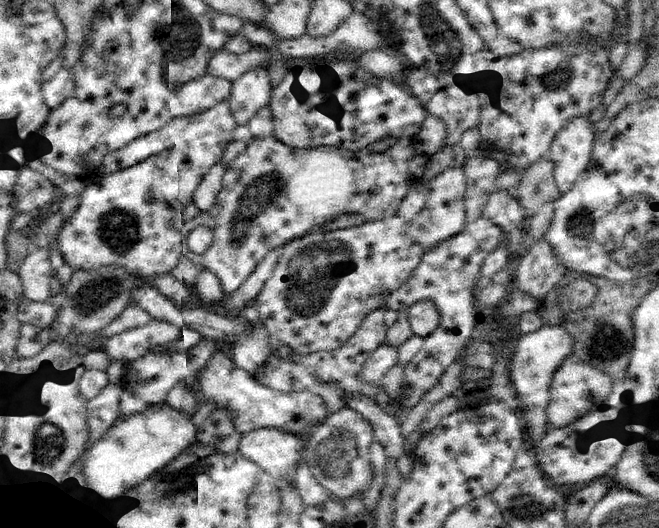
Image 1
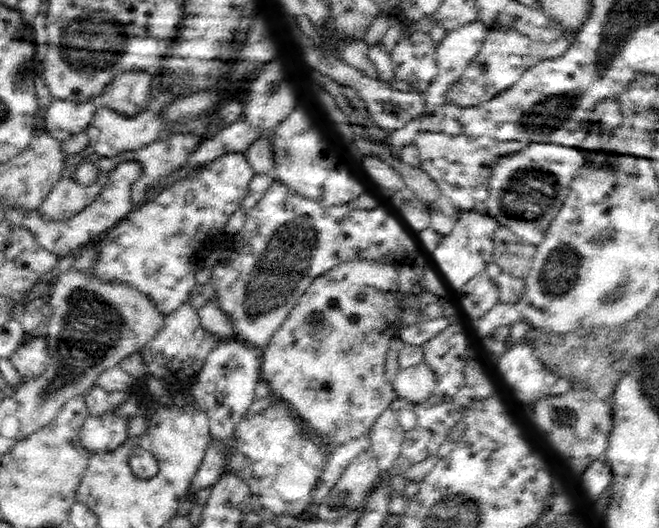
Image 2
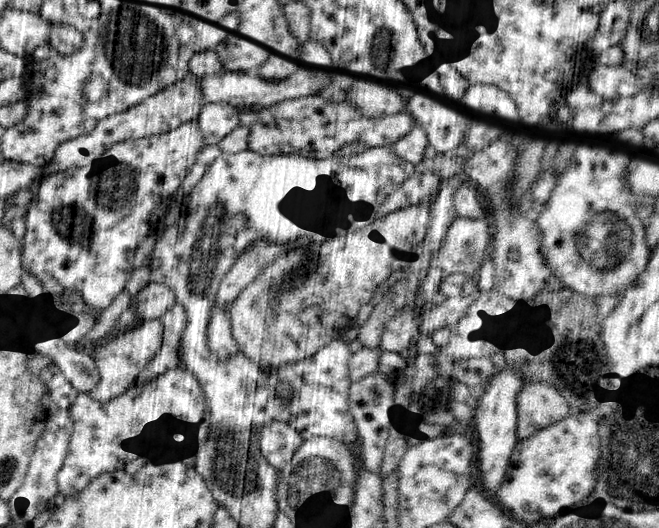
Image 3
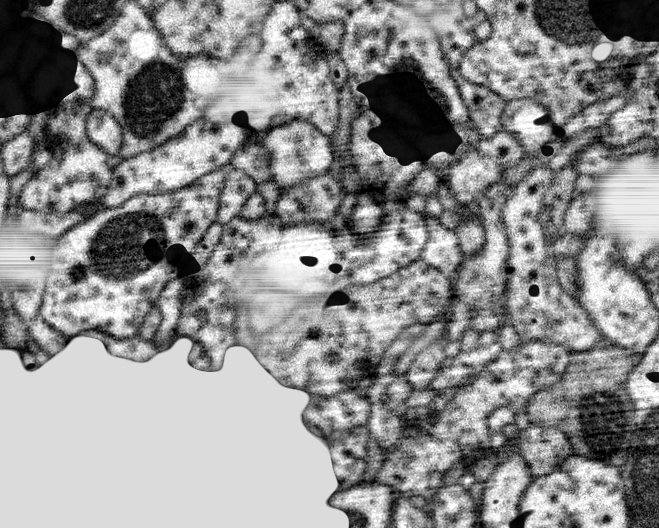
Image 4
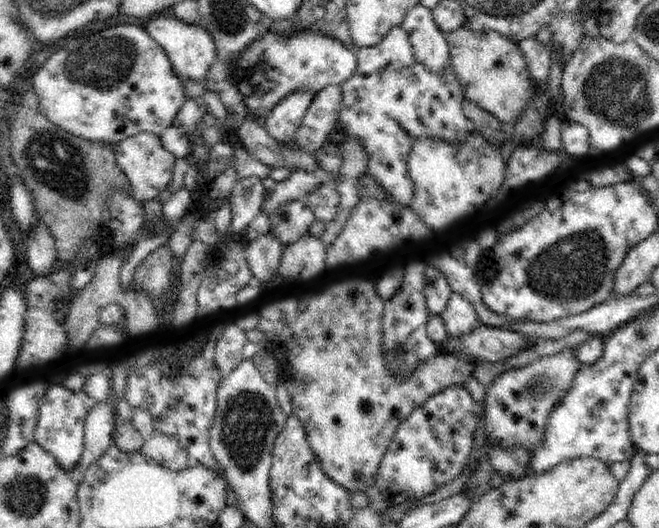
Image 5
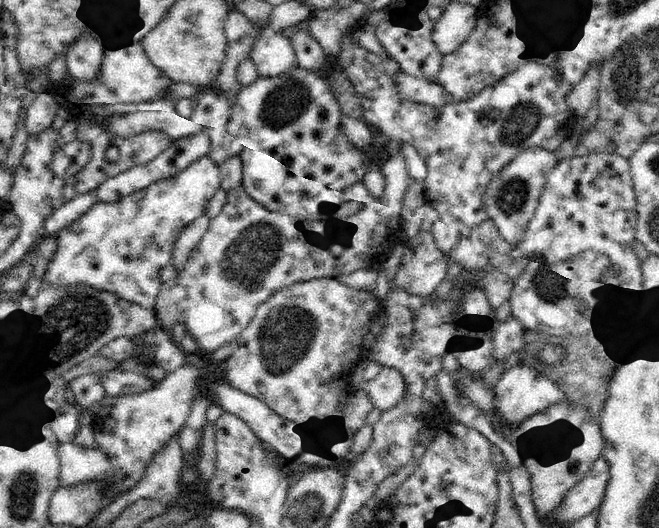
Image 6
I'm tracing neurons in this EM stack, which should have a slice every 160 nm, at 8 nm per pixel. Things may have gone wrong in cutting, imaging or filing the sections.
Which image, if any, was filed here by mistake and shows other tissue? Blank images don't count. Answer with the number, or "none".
none

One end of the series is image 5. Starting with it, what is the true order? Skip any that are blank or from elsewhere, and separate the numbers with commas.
5, 4, 3, 1, 6, 2

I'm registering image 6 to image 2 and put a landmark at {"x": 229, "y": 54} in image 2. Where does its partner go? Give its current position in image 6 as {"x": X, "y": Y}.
{"x": 175, "y": 54}

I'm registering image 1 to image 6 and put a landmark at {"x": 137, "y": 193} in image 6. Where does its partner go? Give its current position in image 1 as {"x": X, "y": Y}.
{"x": 166, "y": 157}

